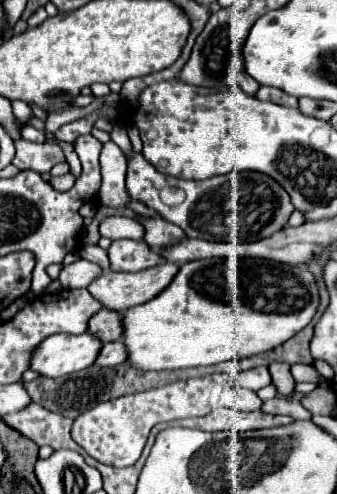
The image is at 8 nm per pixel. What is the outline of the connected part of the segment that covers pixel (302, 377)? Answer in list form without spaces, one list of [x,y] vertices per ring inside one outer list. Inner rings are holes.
[[[292,365],[292,377],[296,381],[312,381],[312,383],[318,383],[320,381],[320,373],[312,367],[312,365]]]

